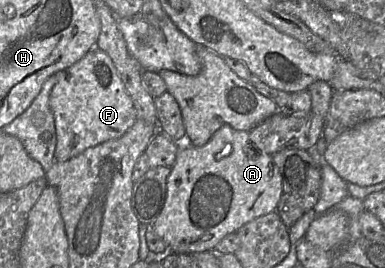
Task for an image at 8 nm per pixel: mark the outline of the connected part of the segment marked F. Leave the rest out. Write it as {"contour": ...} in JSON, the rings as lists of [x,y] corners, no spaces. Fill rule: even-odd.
{"contour":[[[94,47],[69,68],[56,73],[57,81],[51,89],[49,107],[56,129],[55,160],[69,160],[87,148],[121,137],[137,119],[133,101],[127,93],[117,69],[107,53]]]}

